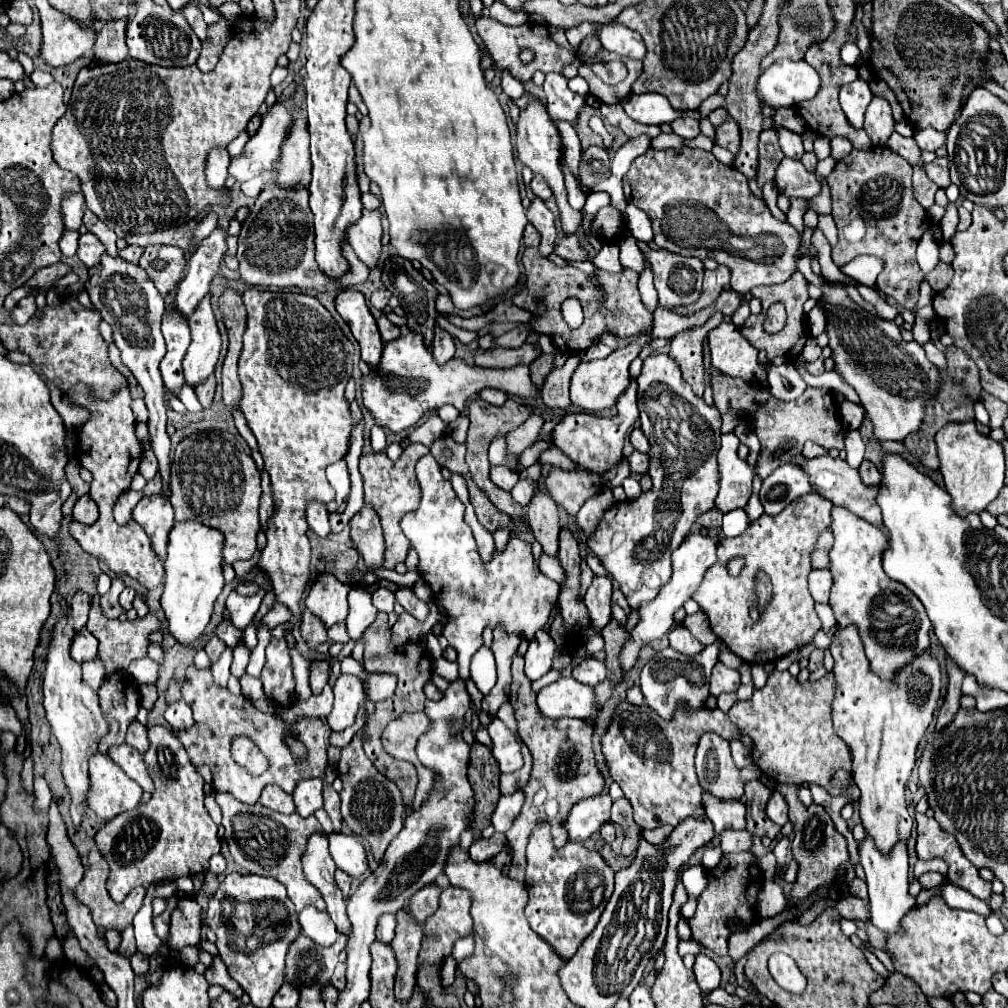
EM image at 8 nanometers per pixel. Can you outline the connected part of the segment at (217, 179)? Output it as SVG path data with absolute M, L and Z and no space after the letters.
M212 149L208 155L208 163L206 163L206 179L210 183L210 187L220 189L224 187L224 181L228 177L228 151L226 149Z

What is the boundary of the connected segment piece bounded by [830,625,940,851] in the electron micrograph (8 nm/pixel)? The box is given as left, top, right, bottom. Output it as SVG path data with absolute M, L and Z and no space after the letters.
M854 625L838 629L830 645L834 657L836 693L832 699L832 719L836 735L852 749L852 777L860 787L860 817L868 835L880 851L888 851L900 839L910 837L912 817L906 809L904 789L916 761L916 747L928 729L940 699L940 667L928 653L916 657L898 683L876 677L864 655L862 641Z

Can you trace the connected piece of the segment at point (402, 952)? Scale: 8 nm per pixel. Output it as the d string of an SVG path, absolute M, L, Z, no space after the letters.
M406 909L398 911L396 915L396 937L390 943L396 959L398 959L398 971L396 971L396 997L400 1003L406 1003L412 997L414 985L416 985L416 969L418 969L418 951L422 945L422 927L410 919Z

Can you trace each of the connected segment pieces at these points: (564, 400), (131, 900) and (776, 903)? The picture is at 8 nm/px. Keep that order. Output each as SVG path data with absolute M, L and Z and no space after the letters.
M572 355L566 359L566 363L562 367L556 367L550 371L550 375L544 379L544 385L540 387L542 393L542 401L550 407L550 409L562 409L566 411L570 407L570 395L568 395L568 383L570 377L574 373L574 369L578 367L582 359L578 355Z
M104 859L96 865L90 865L84 873L84 879L76 887L76 897L80 903L84 903L90 909L96 925L124 931L124 927L132 923L136 911L142 907L146 889L136 887L132 895L124 899L124 903L114 903L106 889L109 872L109 865Z
M766 881L762 891L758 893L758 905L756 905L756 911L762 919L768 919L768 917L774 917L778 913L784 911L786 907L786 891L780 883L776 881Z

